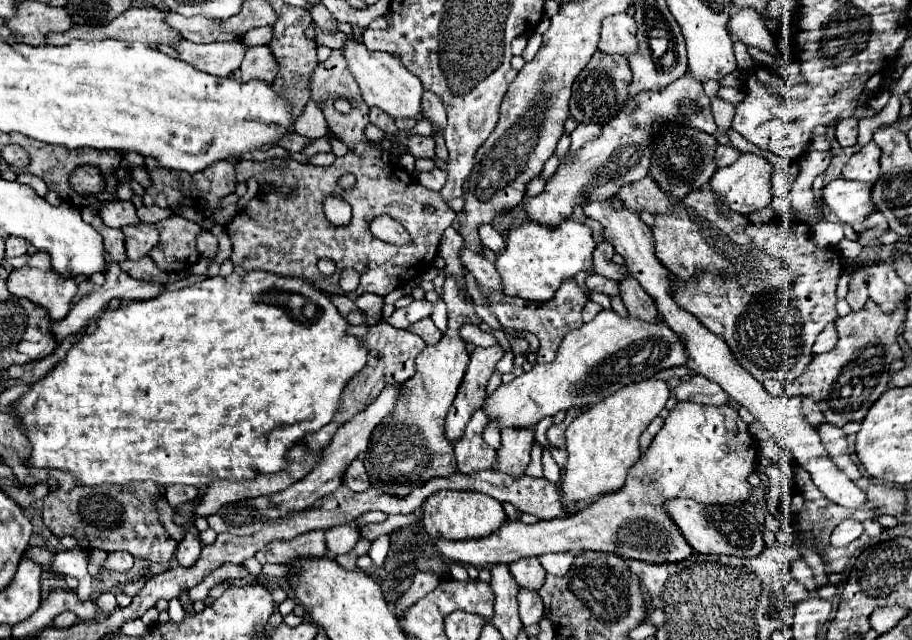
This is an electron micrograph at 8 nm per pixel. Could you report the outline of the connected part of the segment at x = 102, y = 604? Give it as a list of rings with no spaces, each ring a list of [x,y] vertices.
[[[110,591],[102,593],[102,595],[96,599],[96,605],[98,605],[98,609],[100,609],[104,615],[110,615],[114,609],[118,609],[116,597],[114,597],[114,593],[110,593]]]

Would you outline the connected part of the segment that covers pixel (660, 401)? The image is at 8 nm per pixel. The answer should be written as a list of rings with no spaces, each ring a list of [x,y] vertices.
[[[646,379],[618,389],[618,393],[594,403],[566,429],[568,463],[562,481],[562,501],[588,501],[596,495],[622,489],[628,469],[640,459],[638,437],[666,407],[670,387],[662,379]]]

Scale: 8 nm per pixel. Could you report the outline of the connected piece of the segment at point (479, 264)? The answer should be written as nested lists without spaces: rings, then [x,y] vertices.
[[[462,247],[460,249],[460,259],[462,259],[464,267],[472,271],[472,275],[476,277],[476,281],[480,285],[486,285],[486,289],[490,289],[490,291],[500,291],[502,289],[500,281],[498,281],[498,271],[494,269],[494,263],[488,257],[480,255],[474,249]]]

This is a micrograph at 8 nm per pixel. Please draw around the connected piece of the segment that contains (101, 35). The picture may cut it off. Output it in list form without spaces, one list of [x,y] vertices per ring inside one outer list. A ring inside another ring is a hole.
[[[130,7],[128,11],[124,11],[120,17],[112,19],[110,23],[106,25],[72,25],[66,33],[50,33],[44,37],[46,43],[52,43],[52,45],[66,45],[70,43],[72,39],[84,39],[84,41],[102,41],[102,39],[120,39],[120,41],[140,41],[144,45],[150,45],[150,47],[158,47],[160,43],[166,43],[166,45],[174,45],[178,39],[182,39],[172,27],[168,27],[164,23],[164,17],[162,13],[154,7]]]

